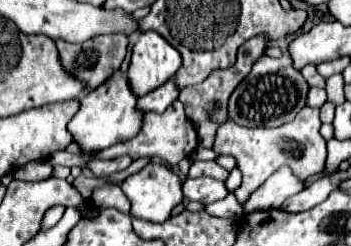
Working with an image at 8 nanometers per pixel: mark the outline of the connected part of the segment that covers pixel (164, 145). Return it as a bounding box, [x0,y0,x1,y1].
[80,101,198,167]

